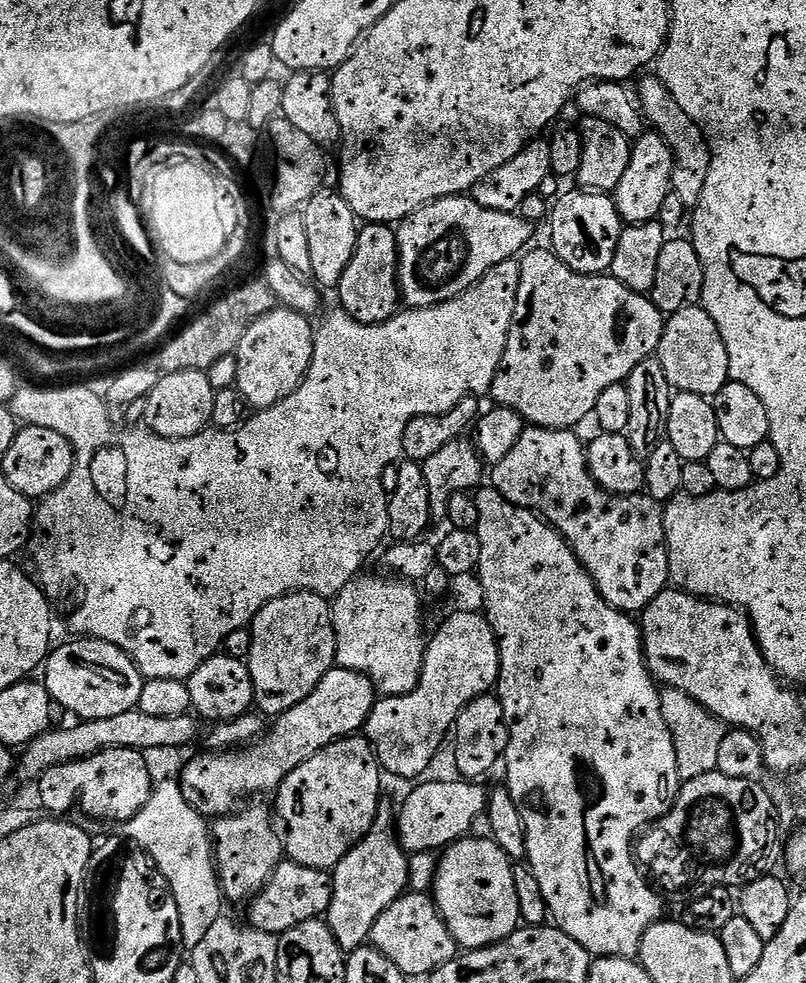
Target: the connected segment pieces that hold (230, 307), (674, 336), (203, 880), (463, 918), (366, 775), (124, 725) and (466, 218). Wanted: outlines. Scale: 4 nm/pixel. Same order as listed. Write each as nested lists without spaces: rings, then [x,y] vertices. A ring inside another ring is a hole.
[[[256,278],[226,293],[221,300],[214,301],[201,316],[194,317],[184,329],[180,328],[171,338],[165,339],[152,353],[157,352],[149,360],[143,361],[142,367],[158,377],[178,374],[182,370],[207,372],[210,366],[214,366],[214,362],[218,362],[218,358],[233,355],[248,327],[258,322],[258,318],[273,312],[276,307],[278,301],[270,286],[263,279]]]
[[[703,306],[678,310],[665,319],[658,359],[676,392],[714,398],[722,386],[730,383],[732,358],[726,354],[726,342],[722,342],[714,318],[710,318]]]
[[[177,779],[160,781],[153,787],[150,801],[131,820],[123,821],[117,837],[132,841],[137,847],[142,848],[155,862],[156,868],[174,894],[178,907],[179,921],[182,925],[182,938],[185,949],[191,950],[207,935],[213,923],[224,914],[223,892],[219,876],[216,872],[215,851],[211,839],[211,829],[207,819],[200,812],[194,810],[186,801],[185,795]]]
[[[465,838],[449,844],[439,857],[440,865],[436,871],[434,899],[436,908],[442,914],[450,934],[461,949],[489,948],[491,944],[502,942],[509,934],[521,927],[518,910],[518,890],[514,890],[514,864],[491,838],[472,840]]]
[[[357,734],[347,740],[336,740],[330,746],[318,750],[314,758],[302,762],[298,770],[291,772],[280,783],[275,793],[274,812],[282,825],[282,839],[287,859],[295,864],[331,870],[372,829],[376,814],[382,807],[382,769],[376,751],[363,735]]]
[[[136,709],[127,711],[125,714],[118,714],[117,717],[76,722],[73,728],[58,729],[57,727],[55,730],[43,732],[37,740],[30,742],[19,753],[18,772],[26,779],[35,781],[54,766],[71,760],[81,760],[110,748],[134,749],[143,752],[182,748],[190,745],[196,738],[198,740],[201,733],[197,722],[192,717],[194,716],[187,714],[180,717],[158,718]]]
[[[468,194],[447,196],[422,206],[395,229],[403,303],[409,309],[433,308],[458,298],[494,266],[517,259],[533,243],[532,228],[517,213],[486,210],[486,206],[478,206]]]

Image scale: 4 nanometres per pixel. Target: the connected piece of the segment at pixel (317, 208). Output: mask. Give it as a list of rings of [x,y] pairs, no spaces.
[[[328,186],[321,188],[302,209],[306,234],[310,234],[310,259],[314,261],[310,276],[317,285],[325,289],[326,287],[335,289],[340,283],[342,274],[346,274],[346,266],[350,266],[350,258],[354,258],[361,229],[358,217],[346,202],[346,198],[341,196],[339,191],[332,189],[331,192],[330,188]]]

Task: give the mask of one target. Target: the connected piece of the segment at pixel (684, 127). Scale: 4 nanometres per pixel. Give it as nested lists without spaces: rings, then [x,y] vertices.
[[[645,75],[644,81],[640,84],[640,96],[638,92],[638,104],[642,109],[642,115],[649,125],[659,136],[670,146],[676,158],[674,174],[672,175],[672,190],[682,198],[685,204],[695,206],[703,196],[704,187],[710,174],[712,151],[708,145],[708,139],[704,136],[704,131],[674,102],[674,94],[666,90],[666,86],[660,80],[659,75]]]

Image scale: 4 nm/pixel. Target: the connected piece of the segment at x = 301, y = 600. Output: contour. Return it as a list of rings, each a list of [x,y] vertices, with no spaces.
[[[289,592],[288,595],[262,606],[250,625],[252,641],[246,661],[254,686],[255,707],[265,717],[275,718],[288,712],[302,698],[310,694],[326,678],[326,674],[336,663],[335,626],[332,625],[332,604],[317,592]]]

